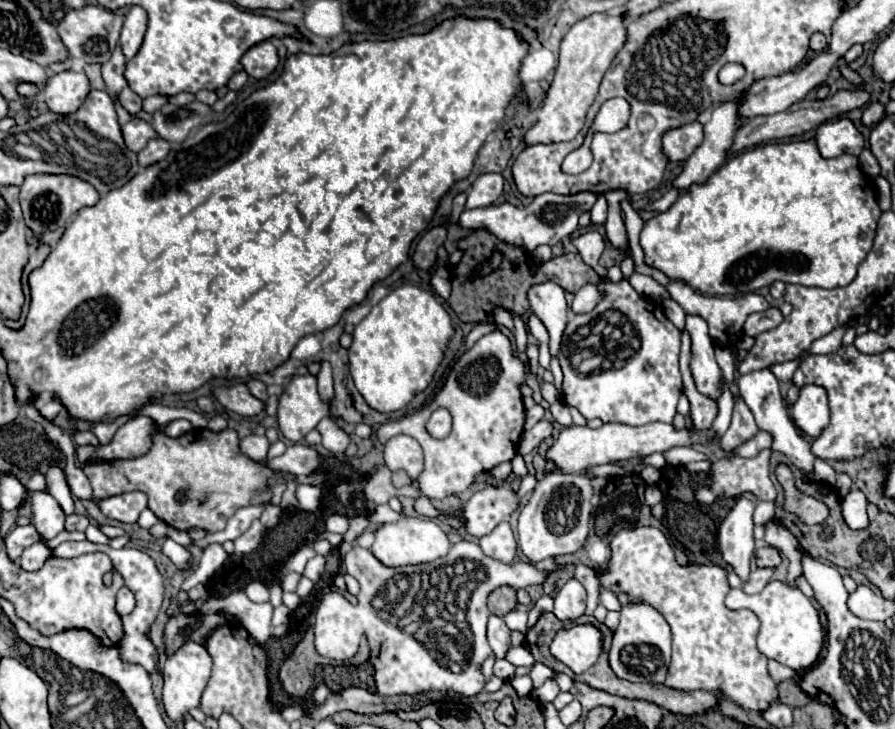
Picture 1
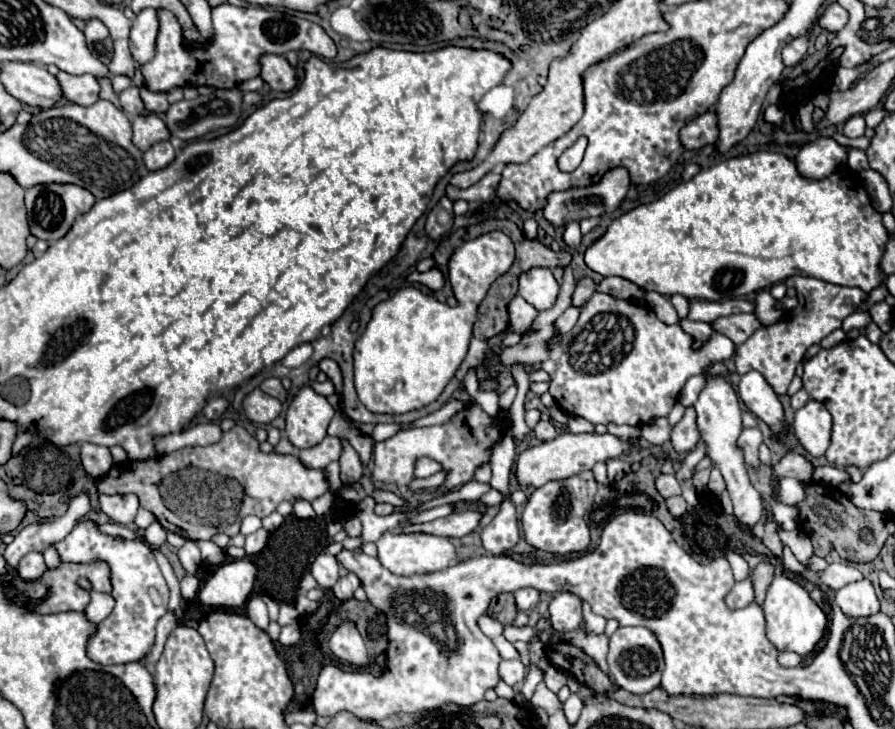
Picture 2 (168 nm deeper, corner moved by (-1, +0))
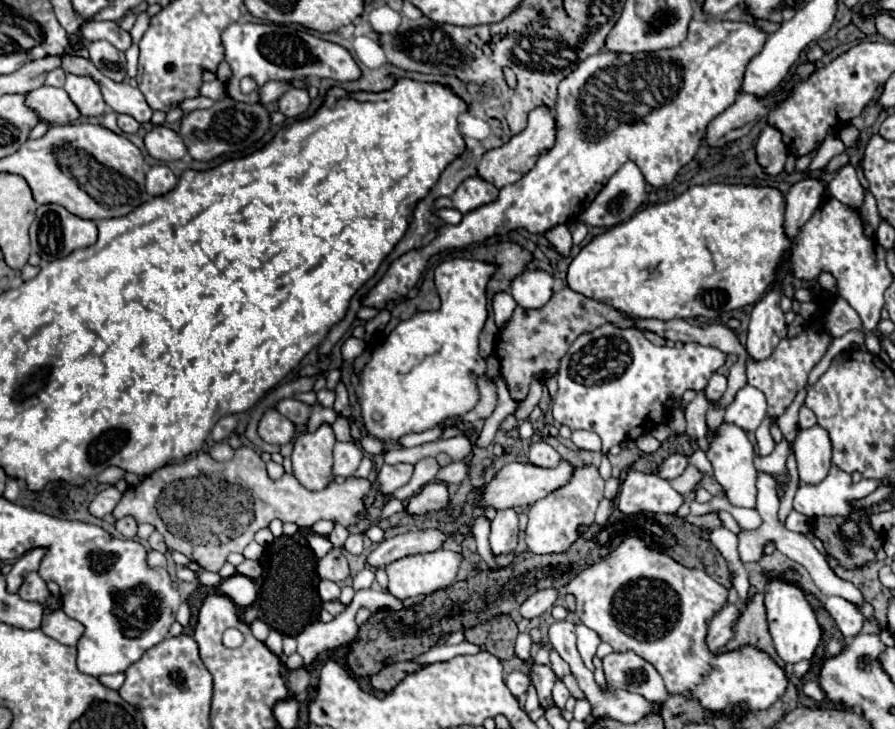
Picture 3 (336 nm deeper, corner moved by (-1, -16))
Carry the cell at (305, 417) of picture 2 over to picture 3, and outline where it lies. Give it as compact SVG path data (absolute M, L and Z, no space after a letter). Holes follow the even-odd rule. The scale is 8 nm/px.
M323 424L313 434L301 434L295 440L295 450L291 454L293 460L293 476L307 490L323 490L333 482L333 444L335 434L329 424Z

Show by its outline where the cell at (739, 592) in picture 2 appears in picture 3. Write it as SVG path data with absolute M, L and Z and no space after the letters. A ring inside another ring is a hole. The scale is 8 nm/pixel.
M733 604L733 606L721 610L711 620L709 630L707 630L707 638L705 638L709 652L717 652L721 646L725 646L733 638L733 624L737 622L737 618L739 618L739 606Z

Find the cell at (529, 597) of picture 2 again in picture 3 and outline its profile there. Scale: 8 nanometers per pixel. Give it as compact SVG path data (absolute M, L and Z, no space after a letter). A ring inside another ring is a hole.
M545 588L545 590L537 590L533 596L529 596L529 600L525 600L525 604L521 604L519 612L525 618L537 618L541 616L545 610L551 610L555 600L559 598L559 592L555 588Z

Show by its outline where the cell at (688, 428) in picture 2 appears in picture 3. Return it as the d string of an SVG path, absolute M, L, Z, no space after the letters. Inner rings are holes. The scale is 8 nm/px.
M671 454L661 466L659 466L659 476L663 478L663 480L673 480L673 478L677 478L685 468L687 468L687 464L689 464L689 460L683 456L683 454Z

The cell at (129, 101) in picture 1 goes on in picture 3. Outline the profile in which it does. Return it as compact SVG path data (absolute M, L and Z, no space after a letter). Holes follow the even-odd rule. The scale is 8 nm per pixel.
M125 114L117 116L117 124L119 124L119 128L121 128L125 134L135 134L135 132L139 130L137 120L133 120L131 116L125 116Z

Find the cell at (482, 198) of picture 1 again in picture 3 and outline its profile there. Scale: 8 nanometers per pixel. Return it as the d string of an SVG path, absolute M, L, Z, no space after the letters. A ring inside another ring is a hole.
M481 176L467 178L451 196L437 198L435 208L455 208L461 214L467 214L483 204L489 204L497 198L499 188L495 188L491 182L483 180Z

